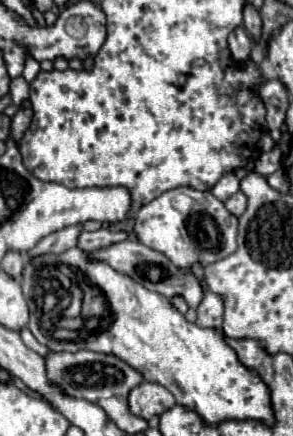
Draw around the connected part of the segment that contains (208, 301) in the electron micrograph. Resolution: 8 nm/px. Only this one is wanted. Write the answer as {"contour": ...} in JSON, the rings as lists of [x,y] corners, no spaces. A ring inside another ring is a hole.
{"contour":[[[207,292],[203,302],[197,308],[197,322],[199,328],[213,328],[219,330],[223,324],[223,300],[215,292]]]}

